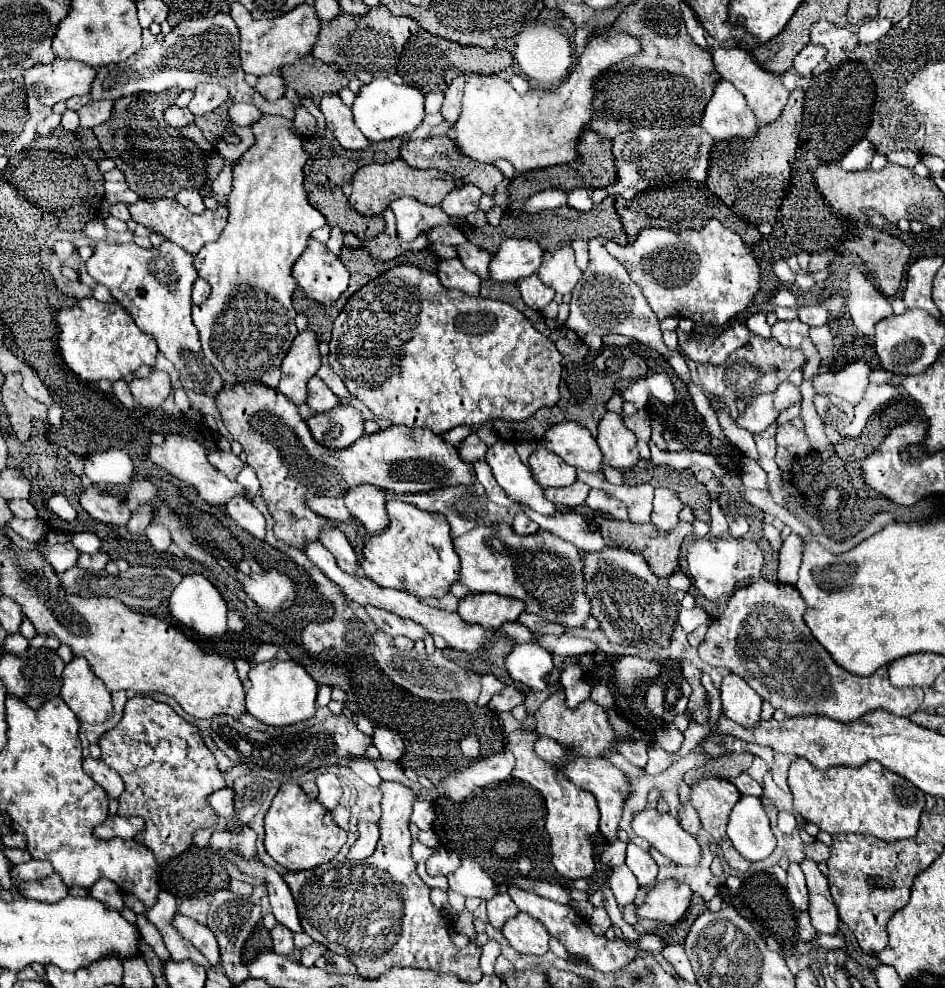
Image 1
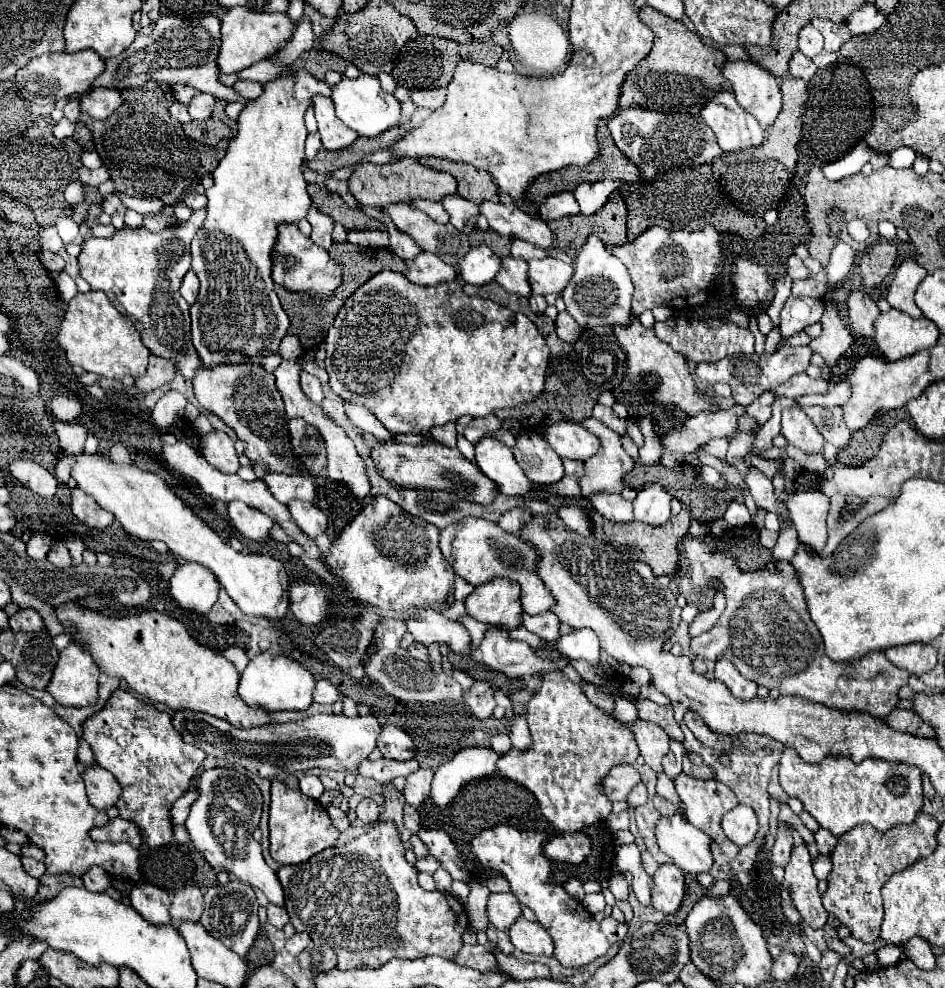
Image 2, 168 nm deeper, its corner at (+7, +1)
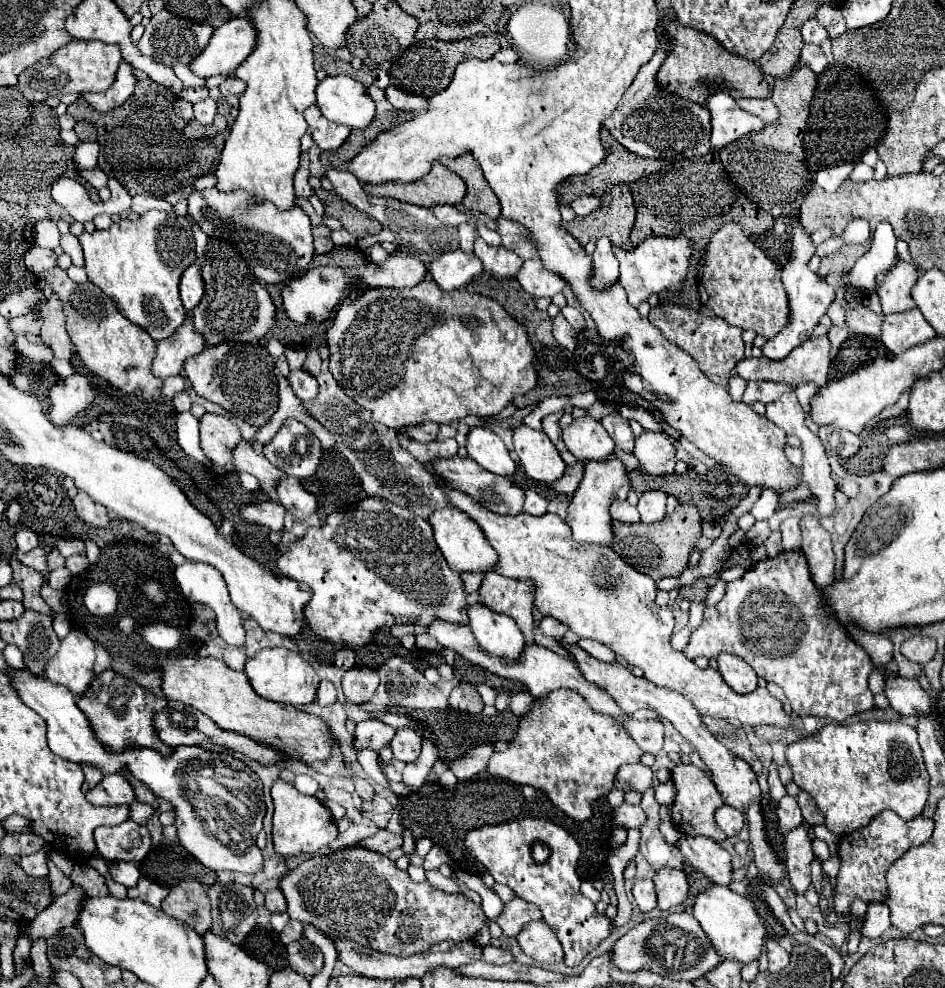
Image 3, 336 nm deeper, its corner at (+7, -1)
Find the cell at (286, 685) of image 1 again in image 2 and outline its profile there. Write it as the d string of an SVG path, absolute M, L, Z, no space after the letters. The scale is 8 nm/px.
M262 652L250 660L246 670L242 672L238 694L240 698L250 704L258 706L266 712L278 712L278 710L306 710L312 704L312 690L316 680L312 674L300 666L296 660L286 656L272 656L268 652Z

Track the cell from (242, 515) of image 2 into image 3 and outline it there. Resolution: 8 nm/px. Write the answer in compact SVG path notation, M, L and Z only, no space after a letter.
M272 500L242 508L244 520L254 522L258 526L266 526L266 528L276 530L276 532L280 532L284 528L284 514L286 514L286 508L278 502L272 502Z

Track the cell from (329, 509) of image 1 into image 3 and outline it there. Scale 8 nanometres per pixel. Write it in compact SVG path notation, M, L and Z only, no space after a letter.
M240 440L236 444L236 448L232 450L232 464L234 464L234 470L242 470L242 472L250 472L252 476L258 478L260 482L260 488L264 492L272 492L276 486L276 482L284 476L280 470L276 470L276 466L272 466L264 454L256 452L252 448L252 442L248 440Z

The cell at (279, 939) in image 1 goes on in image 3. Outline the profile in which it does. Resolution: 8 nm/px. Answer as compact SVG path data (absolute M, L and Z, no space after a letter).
M272 888L266 892L266 908L270 912L286 912L286 898L280 888Z

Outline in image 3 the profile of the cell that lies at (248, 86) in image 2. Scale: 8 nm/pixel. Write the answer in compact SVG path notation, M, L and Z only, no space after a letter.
M228 76L228 78L220 84L220 92L222 92L222 96L240 96L240 94L244 92L244 86L246 86L246 82L242 82L240 78Z

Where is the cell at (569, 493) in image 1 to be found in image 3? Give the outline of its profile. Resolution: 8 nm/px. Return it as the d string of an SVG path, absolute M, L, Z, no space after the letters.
M578 460L574 466L566 468L566 472L564 472L564 476L560 480L554 482L554 490L560 492L560 494L568 494L570 496L578 488L578 484L582 480L582 474L584 474L584 462Z

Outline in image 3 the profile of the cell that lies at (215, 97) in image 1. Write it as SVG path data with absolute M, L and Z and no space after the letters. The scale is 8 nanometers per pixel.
M206 98L206 100L194 104L194 118L200 124L212 124L214 116L216 116L216 102L212 98Z

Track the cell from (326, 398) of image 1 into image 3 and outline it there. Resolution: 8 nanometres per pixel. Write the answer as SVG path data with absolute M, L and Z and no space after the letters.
M298 368L298 370L290 370L288 380L290 380L292 392L294 392L302 402L312 400L312 398L316 396L318 382L316 382L316 378L314 378L310 372L306 372L306 370L302 370L302 368Z

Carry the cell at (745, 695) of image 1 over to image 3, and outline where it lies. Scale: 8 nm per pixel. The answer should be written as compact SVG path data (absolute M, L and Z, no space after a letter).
M722 652L718 656L718 672L728 682L728 686L732 686L740 694L748 694L758 688L756 672L744 658L740 658L736 654Z

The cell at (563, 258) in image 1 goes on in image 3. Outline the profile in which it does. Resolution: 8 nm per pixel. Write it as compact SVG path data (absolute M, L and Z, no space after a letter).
M538 258L526 260L526 262L522 264L522 268L518 270L516 280L520 282L520 286L522 286L528 294L532 294L532 296L536 296L536 298L540 298L540 296L552 298L554 294L562 292L562 288L566 286L566 282L564 282L560 276L548 272Z

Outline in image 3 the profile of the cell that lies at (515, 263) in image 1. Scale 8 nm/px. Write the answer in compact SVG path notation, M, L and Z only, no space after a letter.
M452 250L452 252L442 252L426 268L428 268L428 278L432 278L436 286L440 286L440 290L450 292L478 278L484 266L474 254Z

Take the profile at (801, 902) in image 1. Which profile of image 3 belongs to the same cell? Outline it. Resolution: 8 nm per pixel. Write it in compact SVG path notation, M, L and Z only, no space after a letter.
M786 794L780 802L778 802L778 824L780 824L780 830L782 834L786 834L788 830L796 828L804 818L802 818L802 812L800 812L800 806L798 806L798 800L790 794Z

